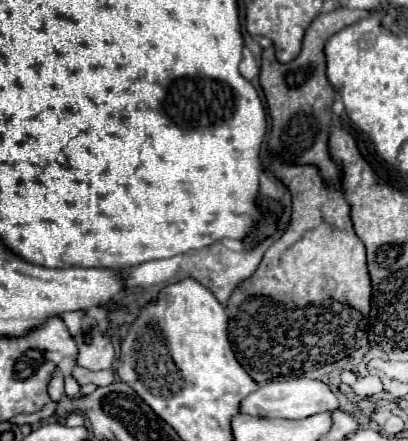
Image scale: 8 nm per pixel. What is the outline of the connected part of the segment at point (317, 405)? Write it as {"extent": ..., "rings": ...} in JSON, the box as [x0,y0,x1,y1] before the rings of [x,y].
{"extent":[239,378,339,418],"rings":[[[275,378],[271,382],[261,384],[253,394],[241,400],[239,412],[251,414],[251,416],[265,416],[265,418],[307,418],[319,412],[329,412],[339,408],[339,400],[333,394],[333,390],[311,378]]]}

